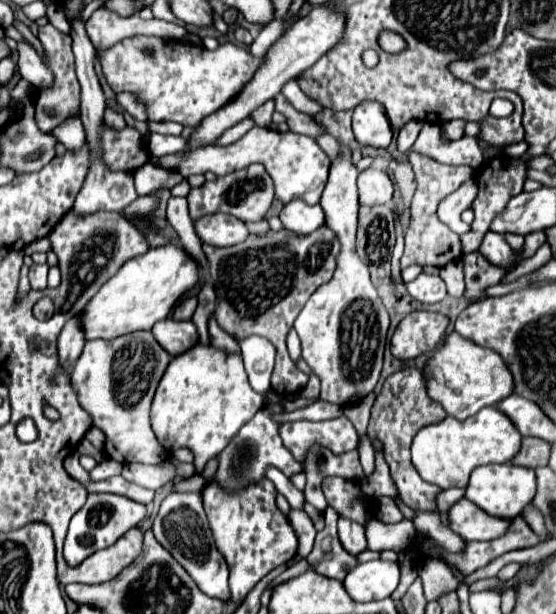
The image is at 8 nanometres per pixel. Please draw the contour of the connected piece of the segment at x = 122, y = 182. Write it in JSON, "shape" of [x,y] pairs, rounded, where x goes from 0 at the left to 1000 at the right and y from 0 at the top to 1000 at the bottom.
{"shape":[[[178,264],[164,270],[164,287],[138,316],[131,349],[160,352],[178,342],[189,345],[218,345],[246,322],[239,303],[239,283],[200,283],[200,277],[185,277]]]}

